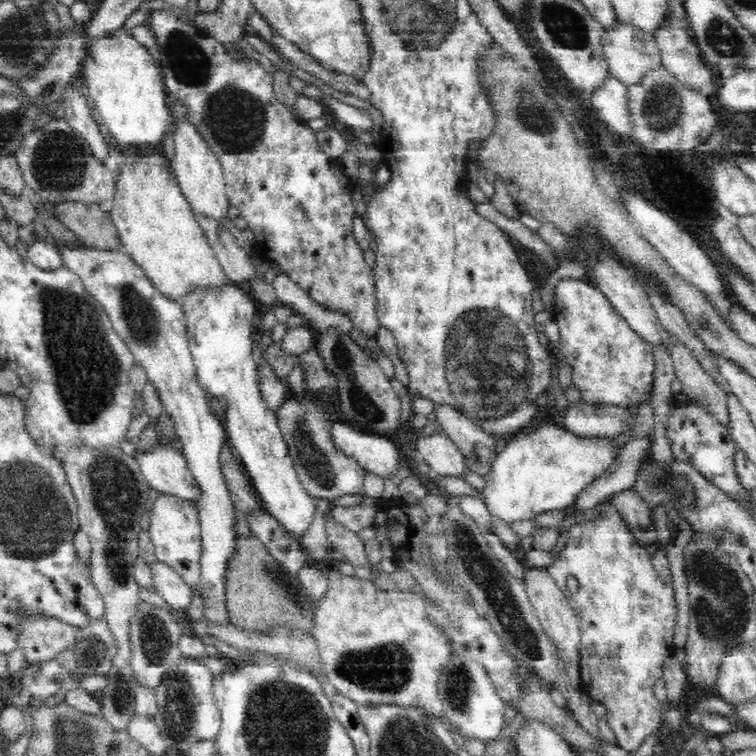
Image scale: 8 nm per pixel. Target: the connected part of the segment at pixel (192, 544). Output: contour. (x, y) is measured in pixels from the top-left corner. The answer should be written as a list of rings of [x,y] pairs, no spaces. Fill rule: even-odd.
[[[165,495],[160,496],[155,502],[148,531],[157,560],[172,567],[172,571],[188,584],[198,584],[203,576],[202,533],[198,514],[190,505]]]

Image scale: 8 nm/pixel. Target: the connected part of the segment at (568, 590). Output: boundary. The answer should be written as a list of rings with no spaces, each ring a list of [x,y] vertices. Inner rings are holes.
[[[610,505],[606,509],[608,512],[602,518],[571,527],[566,548],[556,562],[546,566],[545,572],[564,591],[570,606],[578,613],[582,637],[582,660],[579,662],[580,678],[584,682],[582,690],[590,690],[584,694],[593,699],[595,709],[606,718],[618,743],[625,749],[632,749],[638,747],[664,720],[668,702],[656,697],[654,684],[663,674],[662,655],[675,650],[672,636],[676,616],[680,612],[680,600],[676,600],[673,582],[654,569],[650,555],[626,529],[624,520],[610,509]],[[570,578],[576,580],[576,586],[568,584]]]

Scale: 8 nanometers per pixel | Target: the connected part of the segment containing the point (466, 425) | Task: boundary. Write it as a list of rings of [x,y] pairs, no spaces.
[[[434,399],[432,408],[441,432],[457,444],[474,472],[481,476],[486,474],[497,454],[494,450],[495,440],[488,439],[478,427],[474,427],[467,416],[452,403]]]

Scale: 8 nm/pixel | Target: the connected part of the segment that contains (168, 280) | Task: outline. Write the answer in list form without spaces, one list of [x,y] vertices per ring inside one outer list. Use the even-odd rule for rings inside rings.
[[[122,152],[123,169],[116,175],[116,192],[108,204],[118,229],[123,252],[140,267],[150,284],[168,300],[184,304],[194,294],[222,294],[234,281],[226,273],[213,248],[189,211],[178,183],[168,175],[164,154],[137,158]]]

